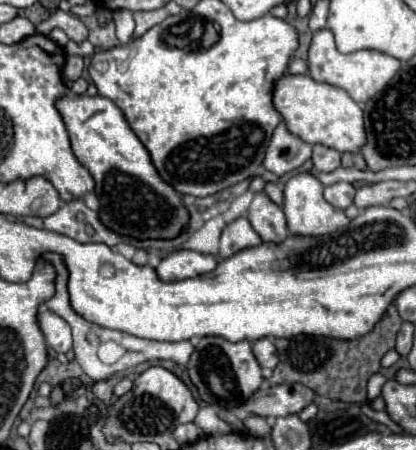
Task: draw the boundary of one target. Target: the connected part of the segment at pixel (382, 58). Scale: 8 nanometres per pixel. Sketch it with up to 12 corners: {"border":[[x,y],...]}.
{"border":[[330,29],[308,47],[308,75],[372,99],[400,61],[380,51],[334,49]]}

